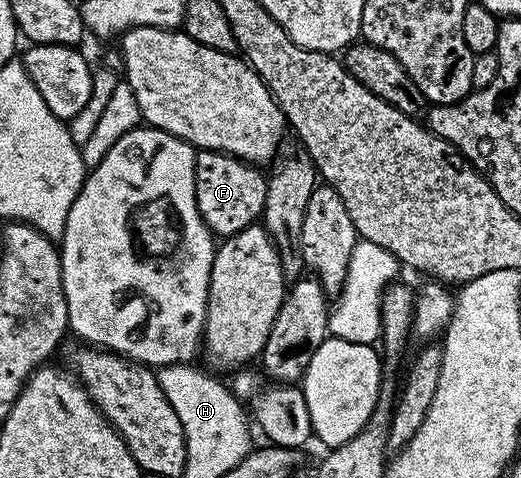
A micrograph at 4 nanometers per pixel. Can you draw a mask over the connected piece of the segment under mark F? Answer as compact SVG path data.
M200 150L196 155L196 203L202 220L209 230L216 236L236 234L253 225L264 213L264 201L266 200L267 177L255 170L255 165L241 160L231 154L225 154L219 150Z

